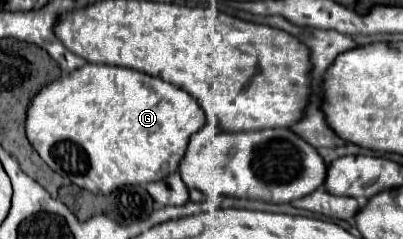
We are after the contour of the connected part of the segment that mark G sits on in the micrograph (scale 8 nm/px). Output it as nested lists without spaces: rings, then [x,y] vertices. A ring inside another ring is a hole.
[[[84,64],[82,68],[76,68],[74,72],[64,74],[58,80],[46,84],[46,88],[38,90],[38,94],[30,100],[30,106],[28,106],[28,112],[26,112],[26,136],[28,136],[28,142],[32,144],[32,148],[38,152],[38,156],[54,172],[58,172],[60,176],[66,176],[72,184],[76,184],[76,186],[80,186],[84,190],[90,190],[92,194],[110,194],[118,186],[126,186],[126,184],[156,182],[156,180],[162,180],[164,176],[176,172],[178,170],[178,162],[184,158],[184,152],[186,152],[190,136],[196,130],[200,130],[204,124],[206,124],[206,114],[202,112],[198,102],[194,102],[192,96],[186,90],[182,90],[182,88],[170,84],[170,82],[164,82],[162,78],[156,78],[156,76],[150,76],[150,74],[142,74],[138,70],[120,68],[120,66],[106,66],[106,64],[104,66],[102,64]]]

